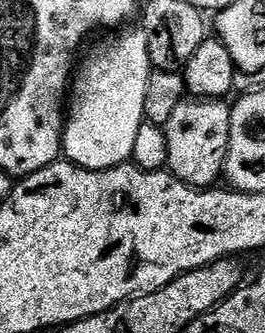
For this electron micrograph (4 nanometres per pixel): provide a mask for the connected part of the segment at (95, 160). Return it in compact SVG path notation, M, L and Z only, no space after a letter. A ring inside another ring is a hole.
M140 29L123 30L119 39L106 39L86 60L81 60L72 79L72 90L68 95L68 114L64 119L62 149L65 158L89 171L103 171L109 167L123 166L133 156L136 133L144 122L144 89L148 89L151 73L146 34Z

